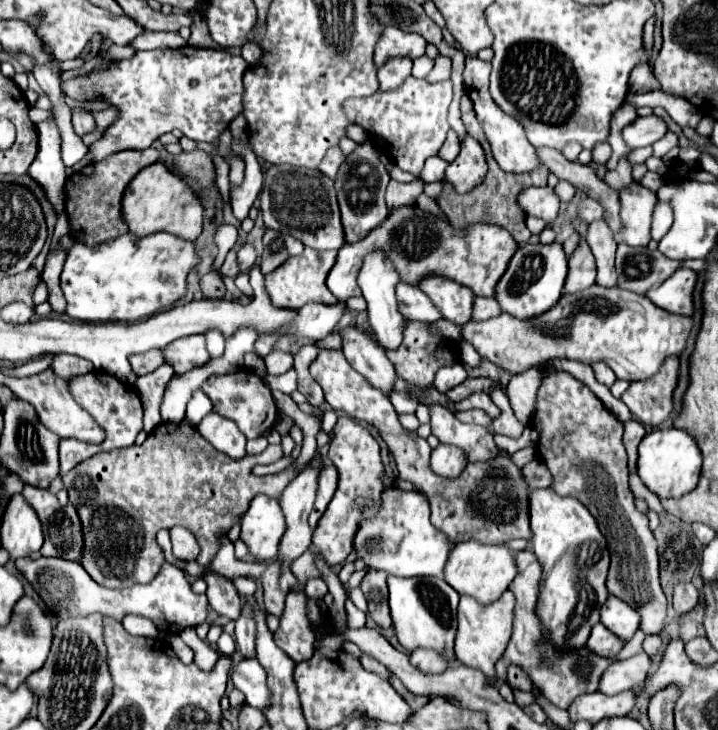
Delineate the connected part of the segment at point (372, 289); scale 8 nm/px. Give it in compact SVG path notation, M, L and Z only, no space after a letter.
M368 255L364 259L364 265L360 269L360 275L358 275L358 285L362 289L362 295L368 303L368 325L370 325L370 331L372 335L376 337L378 345L390 353L390 351L396 351L402 343L402 331L404 331L404 325L408 323L408 319L398 311L398 301L396 301L396 285L398 285L398 273L394 271L394 267L390 267L390 261L384 257L384 255Z

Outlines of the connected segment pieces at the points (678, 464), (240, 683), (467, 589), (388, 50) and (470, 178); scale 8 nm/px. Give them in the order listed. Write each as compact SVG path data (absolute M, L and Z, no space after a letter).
M656 427L654 431L644 435L638 451L638 475L652 493L660 497L682 497L698 485L700 469L702 469L702 453L688 431L678 427L668 429Z
M242 659L232 667L234 687L246 697L246 703L254 709L266 711L272 705L272 693L268 687L266 671L256 659Z
M464 541L454 545L454 549L450 551L450 559L444 571L444 581L452 585L460 595L470 595L478 603L486 605L498 599L508 589L516 573L518 571L516 571L514 551L508 549L506 545L484 545L476 541Z
M386 27L374 49L374 65L382 67L392 57L418 59L424 55L426 41L422 35L398 31L398 27Z
M466 135L462 139L460 155L446 169L446 181L450 181L458 193L466 193L474 185L478 185L484 179L484 175L486 175L484 149L474 137Z

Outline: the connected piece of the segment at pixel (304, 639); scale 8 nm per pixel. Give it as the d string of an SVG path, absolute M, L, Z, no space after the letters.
M304 589L288 593L286 615L280 619L280 629L274 633L274 641L294 663L306 661L314 655L314 631L306 617L307 597Z

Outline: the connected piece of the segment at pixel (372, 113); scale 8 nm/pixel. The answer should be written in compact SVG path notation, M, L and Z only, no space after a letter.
M410 77L398 91L376 91L370 97L350 99L346 103L346 115L350 121L360 125L374 141L386 141L390 145L390 155L394 163L412 175L420 175L424 161L438 153L446 135L448 125L448 107L452 103L452 81L428 83L424 79Z

